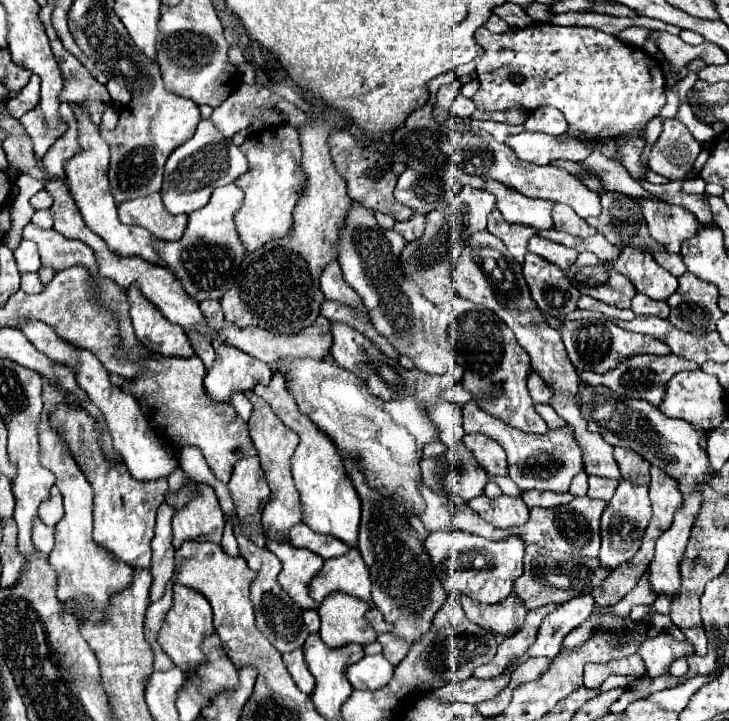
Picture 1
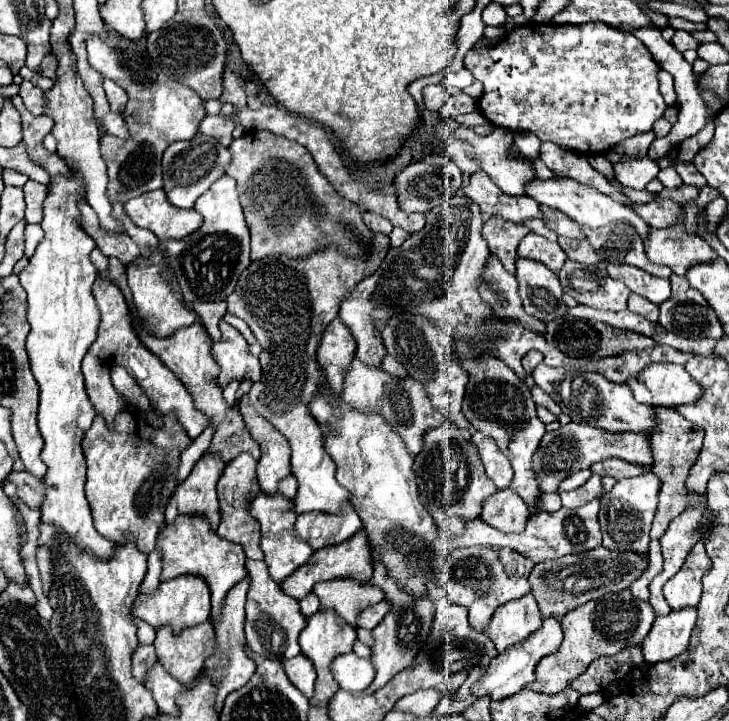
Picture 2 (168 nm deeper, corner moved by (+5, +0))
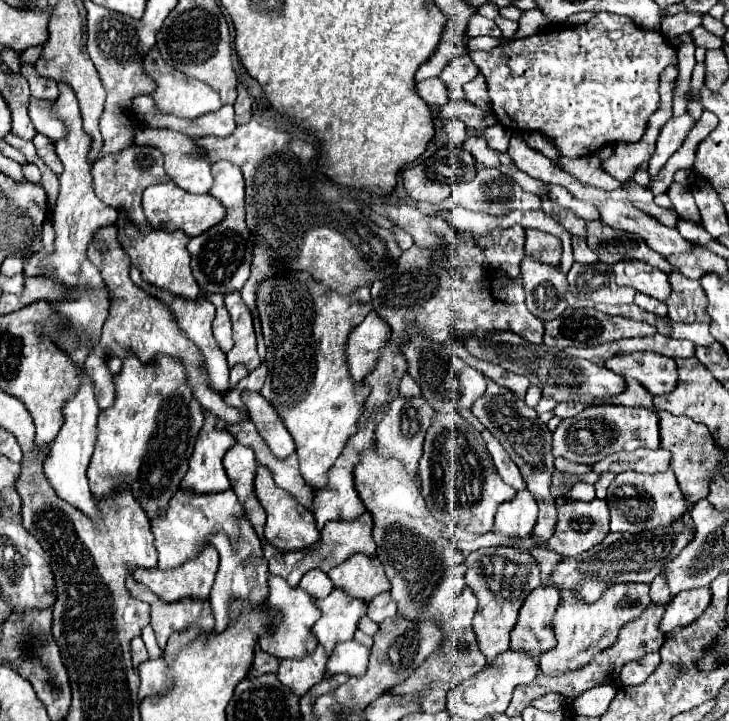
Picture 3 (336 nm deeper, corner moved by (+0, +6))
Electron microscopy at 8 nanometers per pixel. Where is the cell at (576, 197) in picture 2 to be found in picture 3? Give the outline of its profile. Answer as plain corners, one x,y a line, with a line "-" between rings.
606,200
598,206
604,224
624,230
630,234
638,234
654,252
662,254
664,258
680,252
690,252
692,244
684,240
676,228
668,228
654,218
646,216
638,208
634,208
630,202
616,202

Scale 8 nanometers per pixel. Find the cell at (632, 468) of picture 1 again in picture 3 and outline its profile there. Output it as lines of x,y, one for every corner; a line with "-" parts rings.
590,406
574,418
566,418
554,432
554,456
564,456
578,464
596,464
618,450
658,448
658,414
644,406

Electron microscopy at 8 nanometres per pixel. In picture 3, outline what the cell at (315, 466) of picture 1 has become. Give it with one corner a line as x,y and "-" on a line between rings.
290,272
286,276
274,276
258,284
258,312
262,322
264,340
268,346
266,366
268,378
260,394
278,410
288,432
296,442
300,458
300,472
308,484
320,490
326,484
326,472
334,466
342,448
350,436
358,430
358,418
362,416
370,386
354,382
346,364
346,338
372,310
370,288
358,288
350,296
340,296
334,290
318,284
306,272

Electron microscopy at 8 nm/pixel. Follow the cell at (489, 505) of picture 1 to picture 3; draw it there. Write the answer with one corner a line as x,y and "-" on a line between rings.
528,490
516,492
516,496
498,506
492,530
474,542
460,542
458,548
468,554
486,546
516,546
518,538
532,534
536,524
538,506

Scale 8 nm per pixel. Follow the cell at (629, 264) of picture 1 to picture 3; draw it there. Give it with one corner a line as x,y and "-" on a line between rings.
626,260
612,266
616,284
618,286
630,286
646,296
652,296
656,300
666,300
670,294
668,274
658,272
654,266
638,260

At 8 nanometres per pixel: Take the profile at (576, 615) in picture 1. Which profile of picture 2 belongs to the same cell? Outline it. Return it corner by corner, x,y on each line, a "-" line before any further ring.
549,616
549,618
543,618
543,624
539,630
535,630
535,634
531,634
529,638
517,642
515,646
511,646
507,652
499,654
493,658
493,662
487,666
487,672
473,684
471,692
473,696
477,698
483,698
483,696
489,696
493,700
501,700
501,698
509,698
511,694
517,694
519,690
523,690
527,684
533,682
535,678
535,666
541,658
553,654
559,650
563,642
563,626
561,626
561,618
557,616

